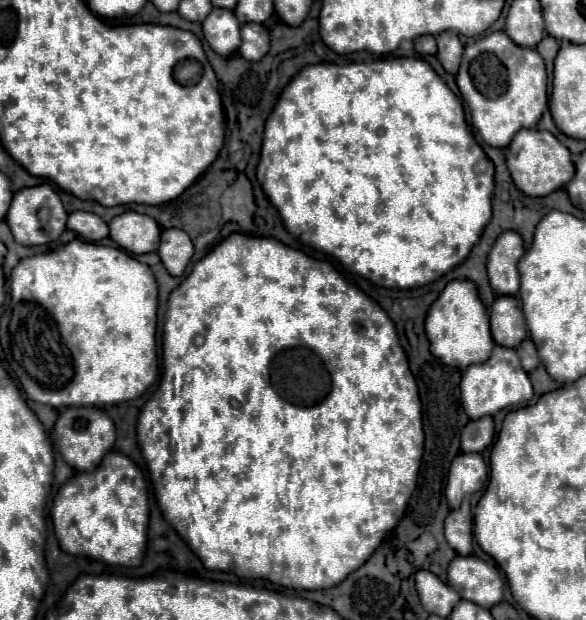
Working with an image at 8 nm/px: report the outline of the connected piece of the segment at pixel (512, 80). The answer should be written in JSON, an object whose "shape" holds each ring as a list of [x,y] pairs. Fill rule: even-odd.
{"shape":[[[503,31],[483,35],[473,45],[465,47],[463,63],[457,73],[457,85],[463,101],[471,109],[473,127],[481,133],[483,141],[491,147],[507,147],[519,129],[535,127],[541,115],[548,109],[547,71],[541,55],[535,49],[525,49],[515,45]],[[505,77],[507,77],[507,91],[499,97],[483,95],[473,83],[473,79],[477,83],[493,81],[499,89]]]}

